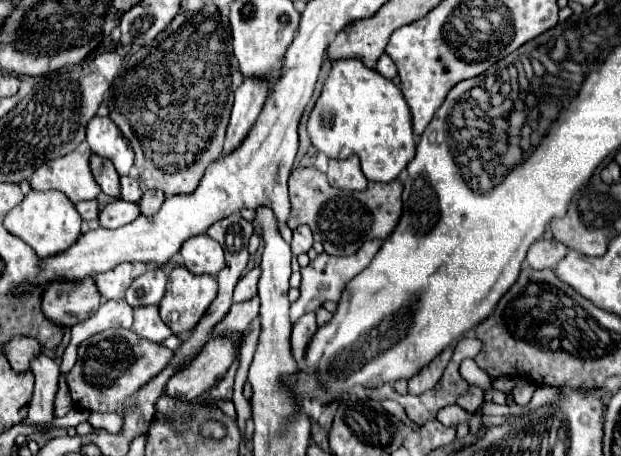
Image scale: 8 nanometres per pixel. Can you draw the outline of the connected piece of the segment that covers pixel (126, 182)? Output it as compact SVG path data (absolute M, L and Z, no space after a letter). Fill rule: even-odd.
M121 176L121 200L127 202L139 202L143 196L139 180L133 180L129 176Z

